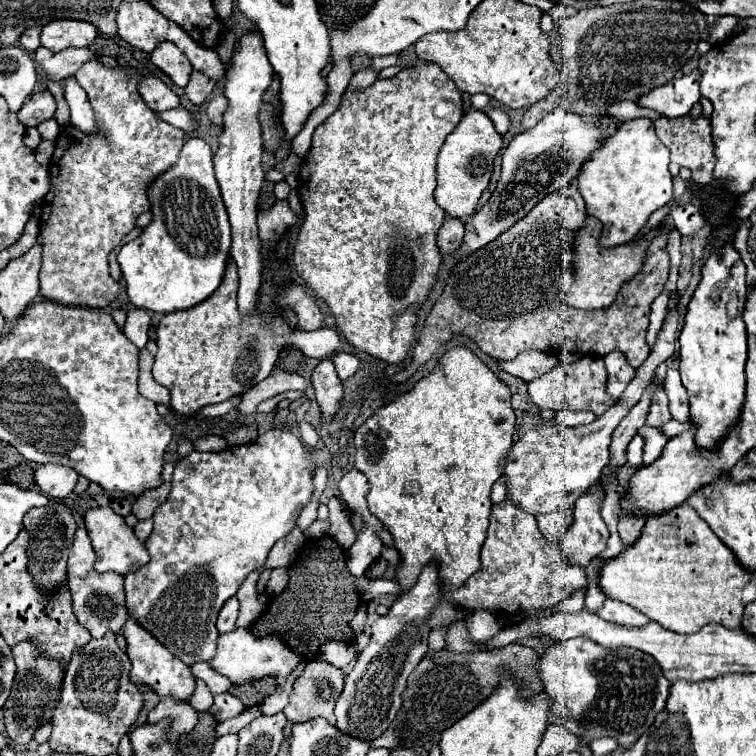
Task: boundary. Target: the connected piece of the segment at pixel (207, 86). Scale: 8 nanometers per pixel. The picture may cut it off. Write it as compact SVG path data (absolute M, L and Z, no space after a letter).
M191 72L191 80L189 80L189 84L185 86L185 92L187 92L187 96L189 96L189 100L191 102L195 102L195 104L203 104L205 102L205 96L209 96L211 92L213 92L213 88L215 88L215 84L213 84L213 80L209 80L207 76L203 76L201 72Z

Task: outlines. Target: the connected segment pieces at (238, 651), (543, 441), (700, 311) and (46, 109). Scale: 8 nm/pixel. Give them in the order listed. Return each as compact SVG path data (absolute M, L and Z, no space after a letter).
M237 628L229 634L221 634L217 640L217 654L209 662L217 672L227 676L233 684L247 684L251 680L261 680L265 676L273 676L277 680L277 688L271 696L265 698L261 704L263 714L277 714L287 706L287 698L293 690L293 682L301 676L303 672L303 662L301 656L291 652L281 638L277 636L267 636L267 638L255 638L249 628Z
M675 306L671 316L663 322L663 328L659 332L657 344L653 348L653 352L649 354L649 358L645 360L645 364L641 364L635 370L635 380L629 384L629 388L625 390L625 396L621 396L621 400L617 404L613 404L609 408L609 412L601 414L599 418L595 418L591 424L585 426L575 426L575 428L567 428L567 426L559 426L559 424L543 424L539 428L531 428L525 432L525 436L521 440L517 440L511 448L511 452L505 458L505 474L507 474L507 494L511 496L511 500L529 510L539 514L537 516L537 524L543 532L543 536L547 540L559 540L565 532L565 528L571 524L571 512L553 512L553 510L565 510L571 508L577 500L577 496L581 496L581 492L585 492L585 488L589 488L589 484L595 484L601 478L601 470L607 466L609 462L609 444L611 444L611 434L617 428L617 424L627 416L627 412L633 408L633 404L637 404L637 400L641 398L641 392L645 390L645 384L649 384L649 376L653 376L653 368L661 362L671 358L673 350L675 350L675 332L677 332L677 312L679 308Z
M733 242L709 252L701 268L701 280L685 310L685 324L679 334L681 380L689 392L691 418L697 424L697 446L717 446L737 422L745 400L745 360L747 332L741 320L747 296L745 264Z
M49 90L35 92L35 94L23 104L23 108L17 112L19 122L21 122L25 128L39 126L43 120L53 118L53 114L55 114L55 98L51 96Z

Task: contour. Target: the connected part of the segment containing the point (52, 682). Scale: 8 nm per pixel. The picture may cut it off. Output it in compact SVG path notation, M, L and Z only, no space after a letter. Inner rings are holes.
M23 640L15 644L13 648L13 658L17 664L17 674L15 682L11 688L11 696L5 702L5 728L11 740L19 744L27 744L33 740L33 734L39 726L49 724L53 718L53 712L59 704L59 694L63 686L63 676L65 676L65 666L61 666L61 660L47 658L41 648L33 640Z

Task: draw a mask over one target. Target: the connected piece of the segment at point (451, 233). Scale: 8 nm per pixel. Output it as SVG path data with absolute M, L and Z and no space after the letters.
M447 216L439 234L437 234L437 246L441 250L441 254L451 254L463 240L465 234L465 226L459 218Z

